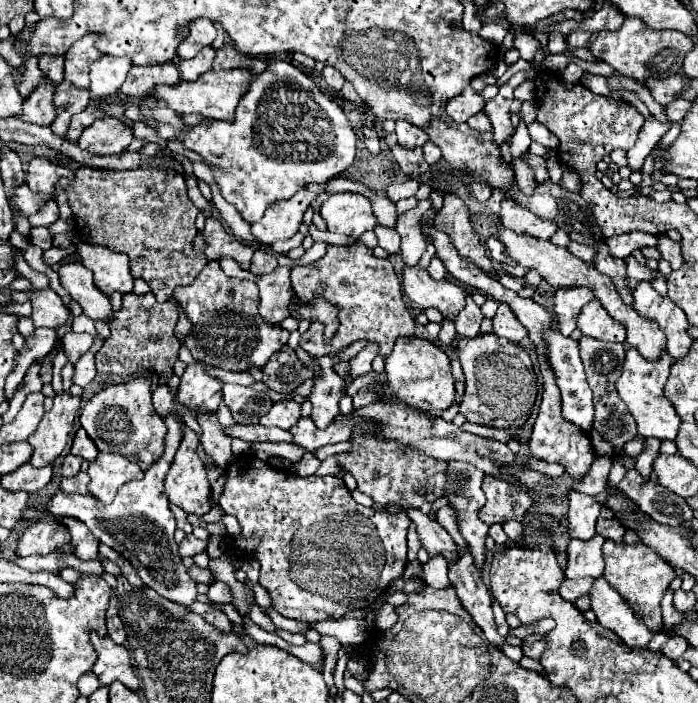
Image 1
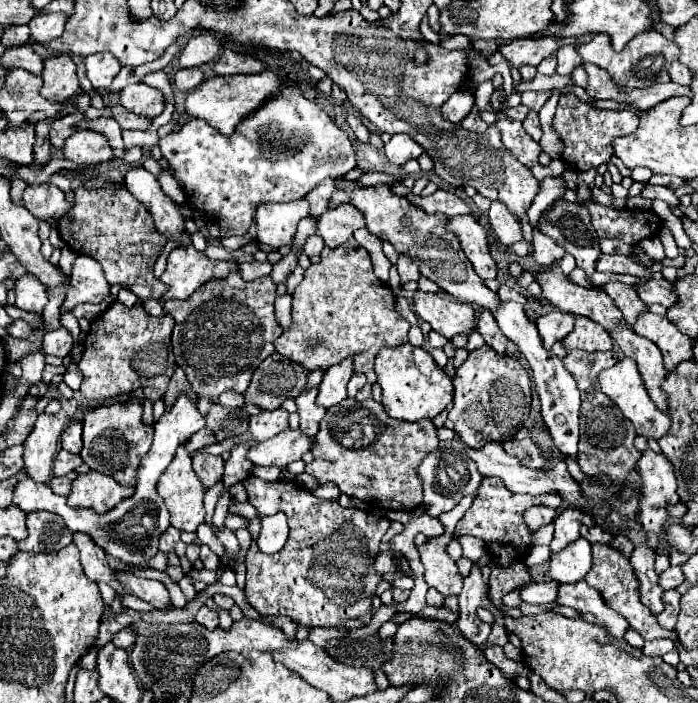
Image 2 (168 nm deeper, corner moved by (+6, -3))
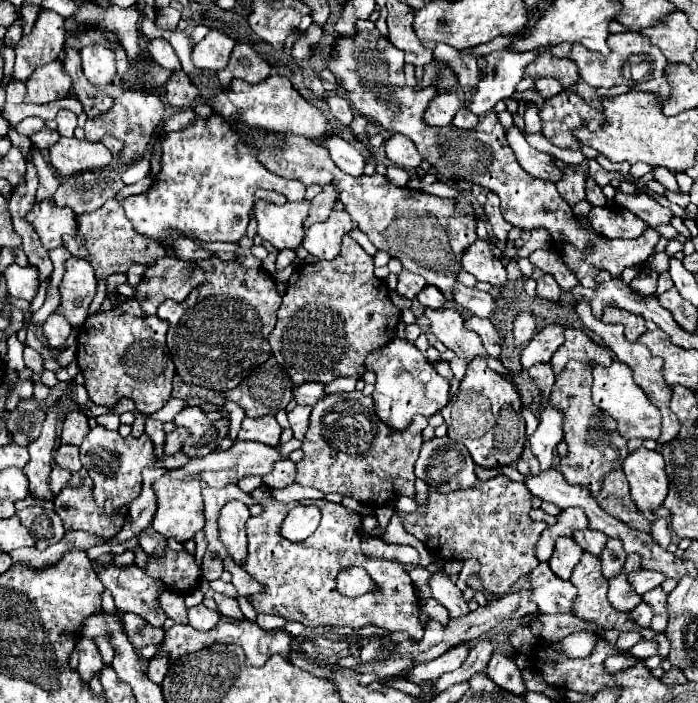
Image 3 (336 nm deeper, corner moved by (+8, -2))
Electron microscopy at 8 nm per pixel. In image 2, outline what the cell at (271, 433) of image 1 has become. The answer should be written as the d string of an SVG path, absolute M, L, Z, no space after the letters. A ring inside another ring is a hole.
M202 428L202 430L198 430L194 436L190 436L190 440L184 444L184 448L192 454L192 452L196 452L198 448L208 446L208 444L214 444L214 442L216 442L216 438L214 438L212 430L210 430L210 428Z

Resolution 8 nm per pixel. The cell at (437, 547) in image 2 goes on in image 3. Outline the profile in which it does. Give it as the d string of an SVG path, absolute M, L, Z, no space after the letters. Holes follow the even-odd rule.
M444 569L432 573L428 585L432 589L432 597L450 611L450 617L468 615L468 603L462 591L456 587L456 583L450 579L450 575Z

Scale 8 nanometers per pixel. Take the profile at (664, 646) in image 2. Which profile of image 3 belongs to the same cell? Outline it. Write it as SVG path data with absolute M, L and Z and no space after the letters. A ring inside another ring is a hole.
M642 639L642 641L638 641L630 651L632 651L632 655L634 655L634 657L648 659L648 657L652 657L652 655L656 655L656 653L658 653L658 643L656 643L656 641Z

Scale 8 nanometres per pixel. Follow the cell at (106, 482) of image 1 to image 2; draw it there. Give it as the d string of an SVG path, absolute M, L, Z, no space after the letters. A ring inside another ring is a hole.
M90 470L88 474L78 474L66 498L72 508L90 508L98 514L106 514L130 494L134 494L132 486L124 488L116 484L110 476L100 476L98 472Z

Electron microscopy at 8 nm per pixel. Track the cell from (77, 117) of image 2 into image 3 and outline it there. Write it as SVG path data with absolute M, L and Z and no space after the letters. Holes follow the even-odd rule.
M44 127L42 131L38 131L38 133L34 133L34 135L30 137L32 145L38 147L40 151L42 151L42 149L50 149L58 139L60 139L60 133L54 131L54 129L48 129L48 127Z

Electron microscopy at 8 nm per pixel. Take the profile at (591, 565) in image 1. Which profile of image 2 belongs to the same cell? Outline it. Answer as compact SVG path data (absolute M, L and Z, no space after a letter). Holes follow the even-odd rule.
M586 538L574 540L564 550L550 556L550 576L556 582L578 582L592 566L592 550Z

